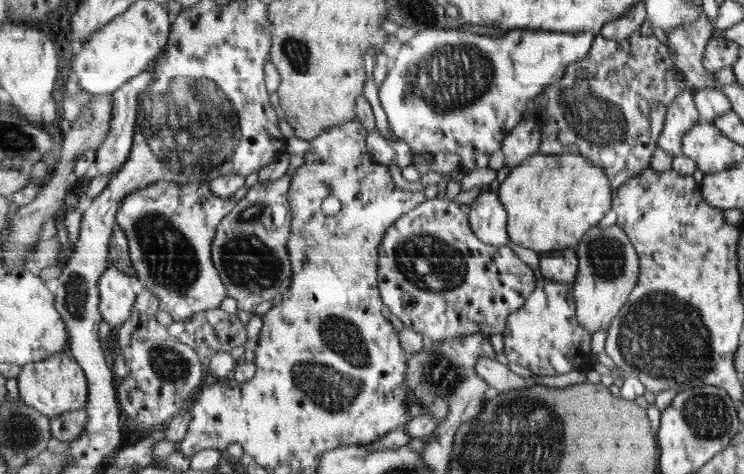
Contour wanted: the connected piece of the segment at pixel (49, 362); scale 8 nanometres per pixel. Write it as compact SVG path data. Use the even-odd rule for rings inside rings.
M70 348L64 352L55 352L55 355L41 362L25 365L17 376L17 387L27 404L51 419L67 411L85 408L89 396L88 378Z

